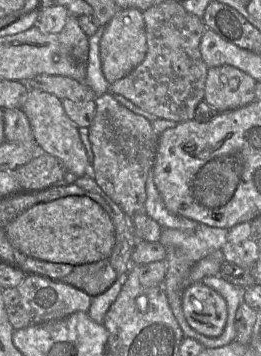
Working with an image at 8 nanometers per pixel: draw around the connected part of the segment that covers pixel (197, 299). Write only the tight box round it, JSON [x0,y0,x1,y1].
[182,282,228,337]

